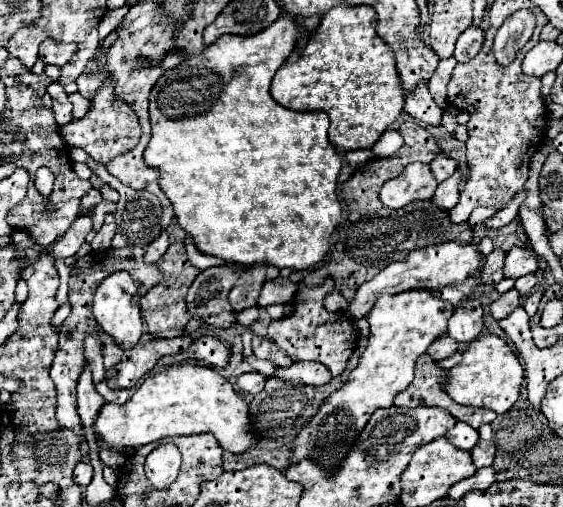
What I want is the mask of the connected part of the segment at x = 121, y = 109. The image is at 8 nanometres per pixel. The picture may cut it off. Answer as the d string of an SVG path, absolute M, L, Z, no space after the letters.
M107 78L101 88L97 90L95 98L91 100L91 108L85 114L85 118L73 120L65 126L61 126L61 134L69 146L79 146L83 148L95 162L107 164L111 158L129 152L131 148L137 146L139 136L141 136L141 126L137 120L137 114L133 114L131 106L127 102L121 102L113 94L113 78Z

